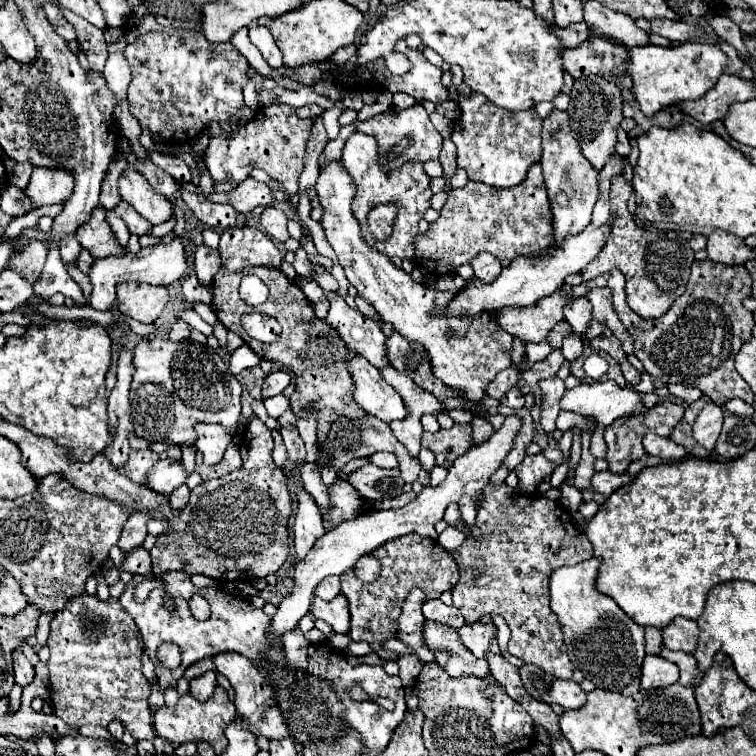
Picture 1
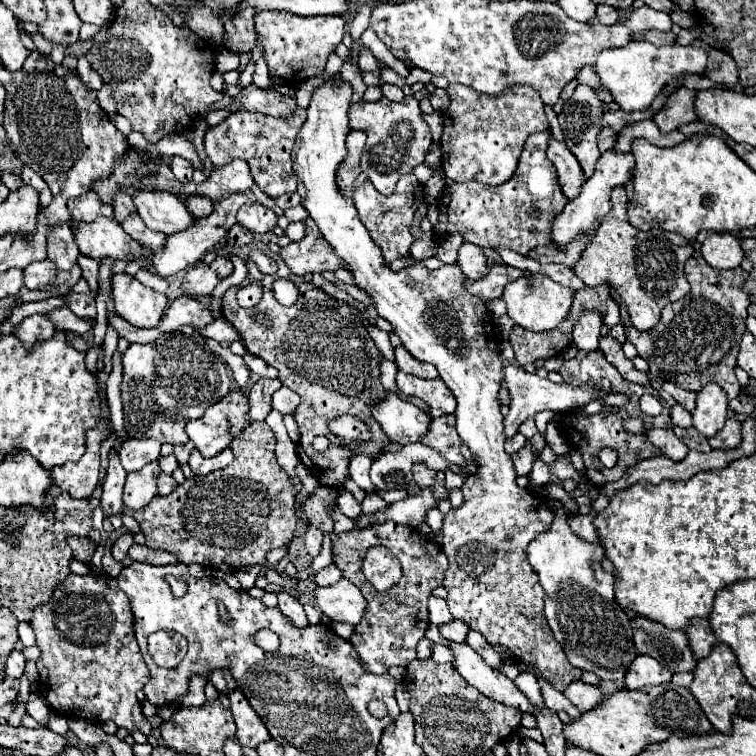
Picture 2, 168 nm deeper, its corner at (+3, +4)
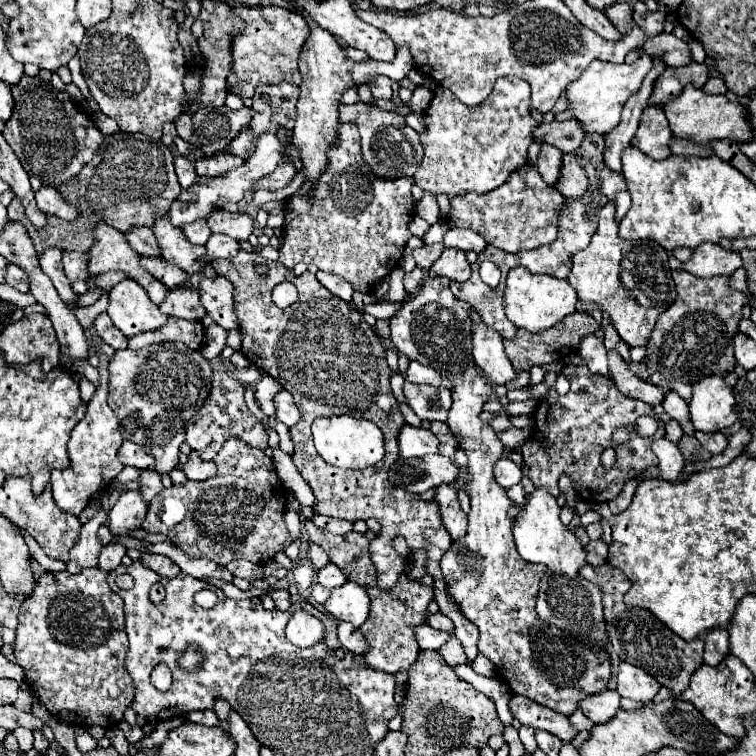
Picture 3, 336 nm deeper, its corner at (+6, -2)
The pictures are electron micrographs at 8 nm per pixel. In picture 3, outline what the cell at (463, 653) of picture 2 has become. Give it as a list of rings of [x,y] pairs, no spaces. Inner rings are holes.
[[[512,695],[508,707],[510,707],[512,717],[518,719],[522,725],[528,725],[528,727],[534,727],[534,729],[544,729],[544,731],[560,737],[562,741],[570,741],[578,733],[568,723],[566,715],[560,715],[552,709],[546,709],[546,707],[530,701],[528,697]]]

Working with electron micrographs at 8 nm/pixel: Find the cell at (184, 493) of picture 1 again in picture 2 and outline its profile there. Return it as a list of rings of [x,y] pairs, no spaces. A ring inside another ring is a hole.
[[[161,473],[159,479],[157,479],[157,493],[159,493],[159,495],[169,495],[169,491],[173,491],[173,487],[177,487],[175,479],[173,479],[171,475]]]

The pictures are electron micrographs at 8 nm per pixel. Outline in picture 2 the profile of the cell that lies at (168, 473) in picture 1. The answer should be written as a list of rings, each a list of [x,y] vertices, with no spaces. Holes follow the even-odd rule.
[[[157,461],[147,463],[137,473],[129,473],[127,483],[125,483],[125,491],[123,491],[125,507],[129,507],[133,511],[145,507],[157,495],[159,473],[161,473],[161,469],[159,469]]]

